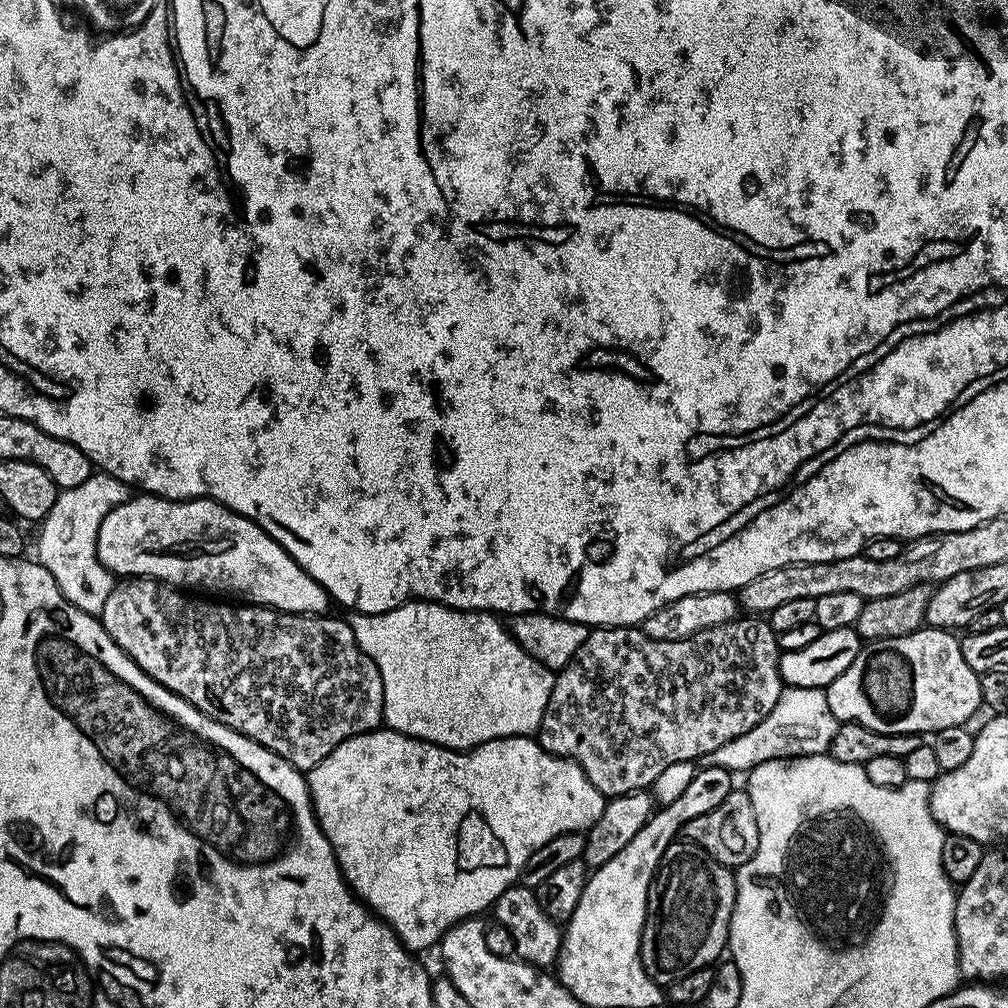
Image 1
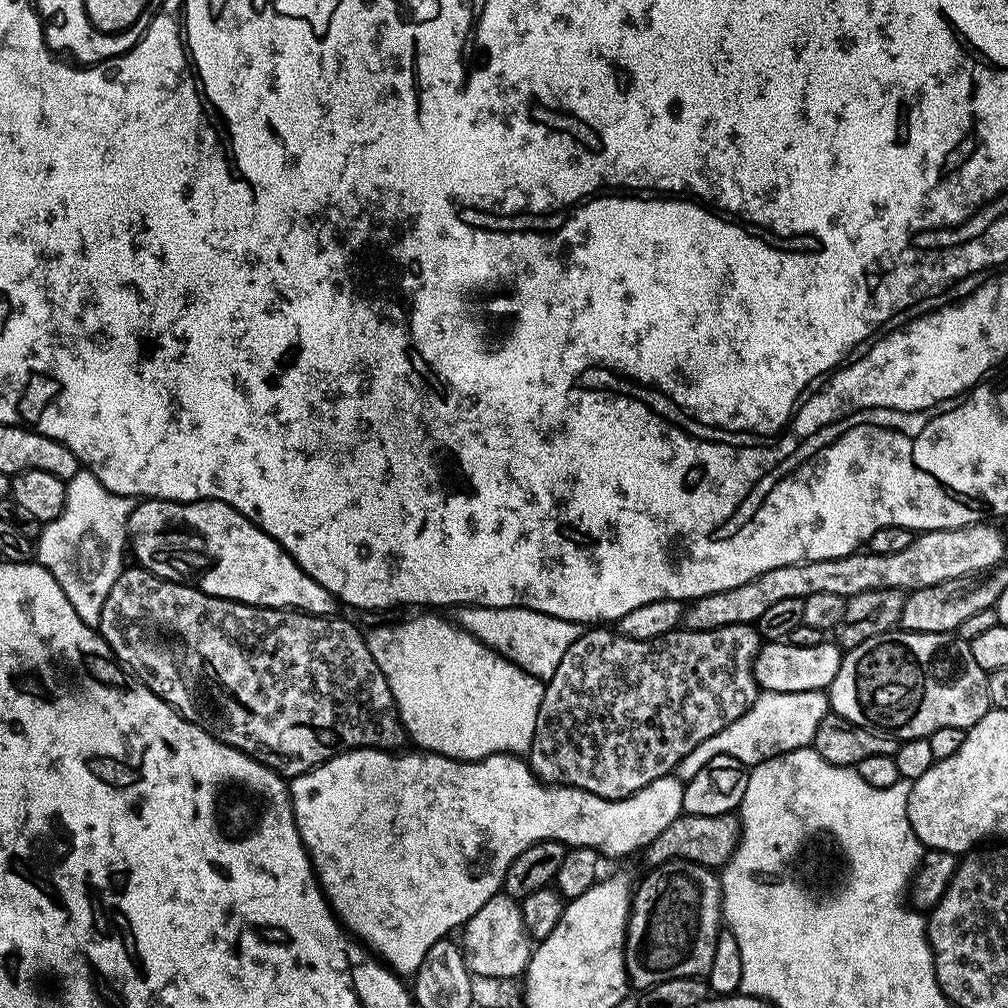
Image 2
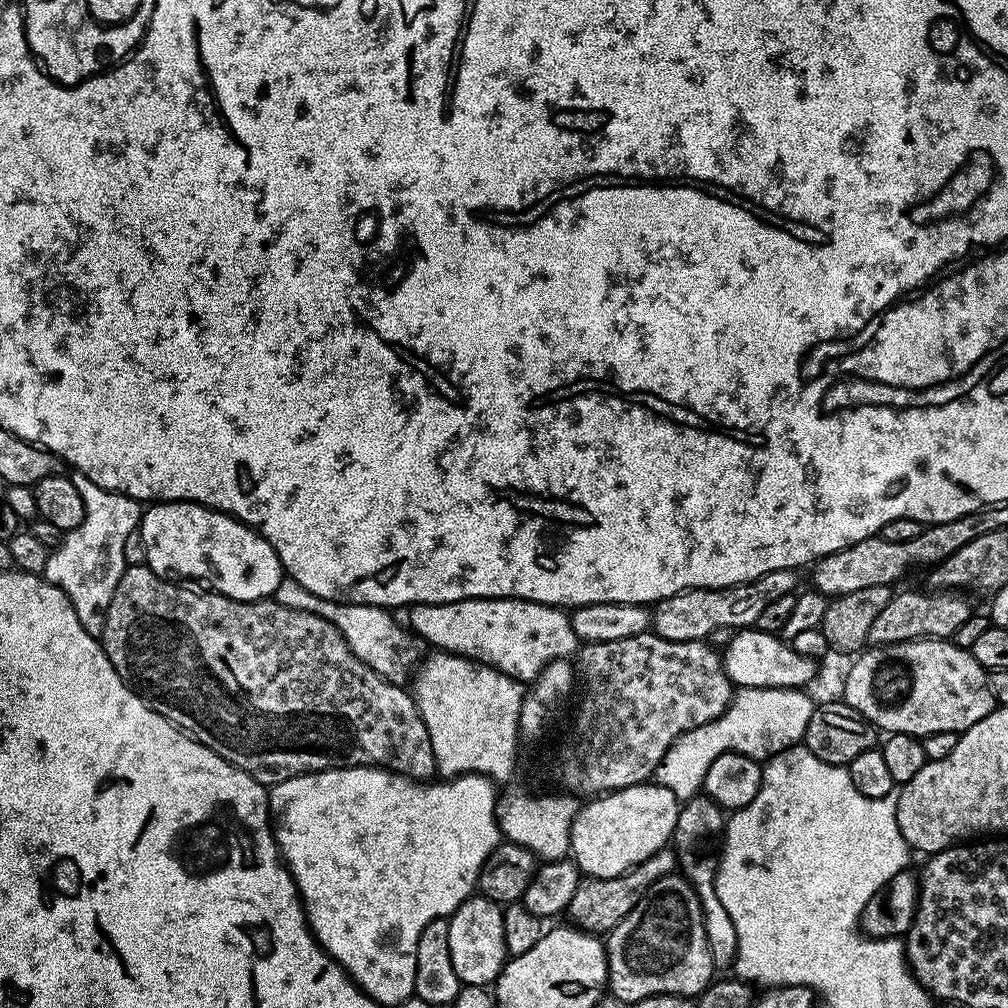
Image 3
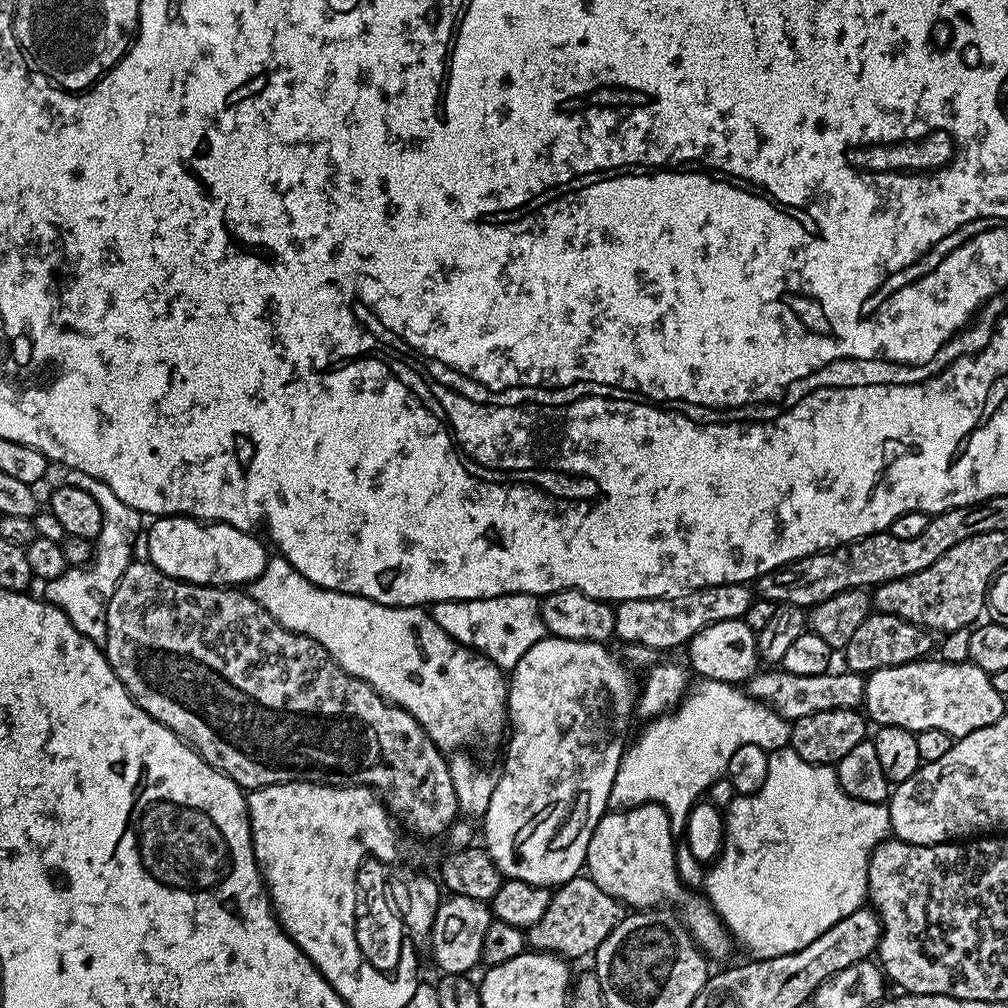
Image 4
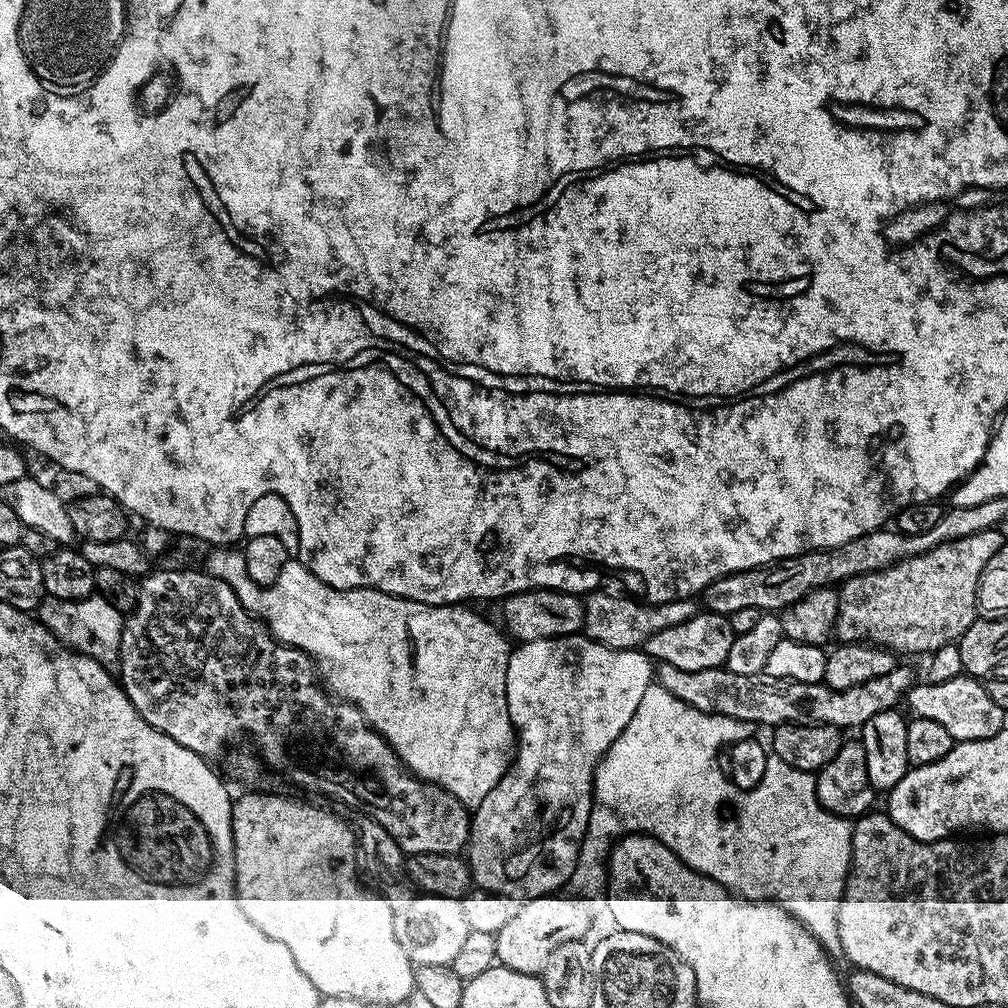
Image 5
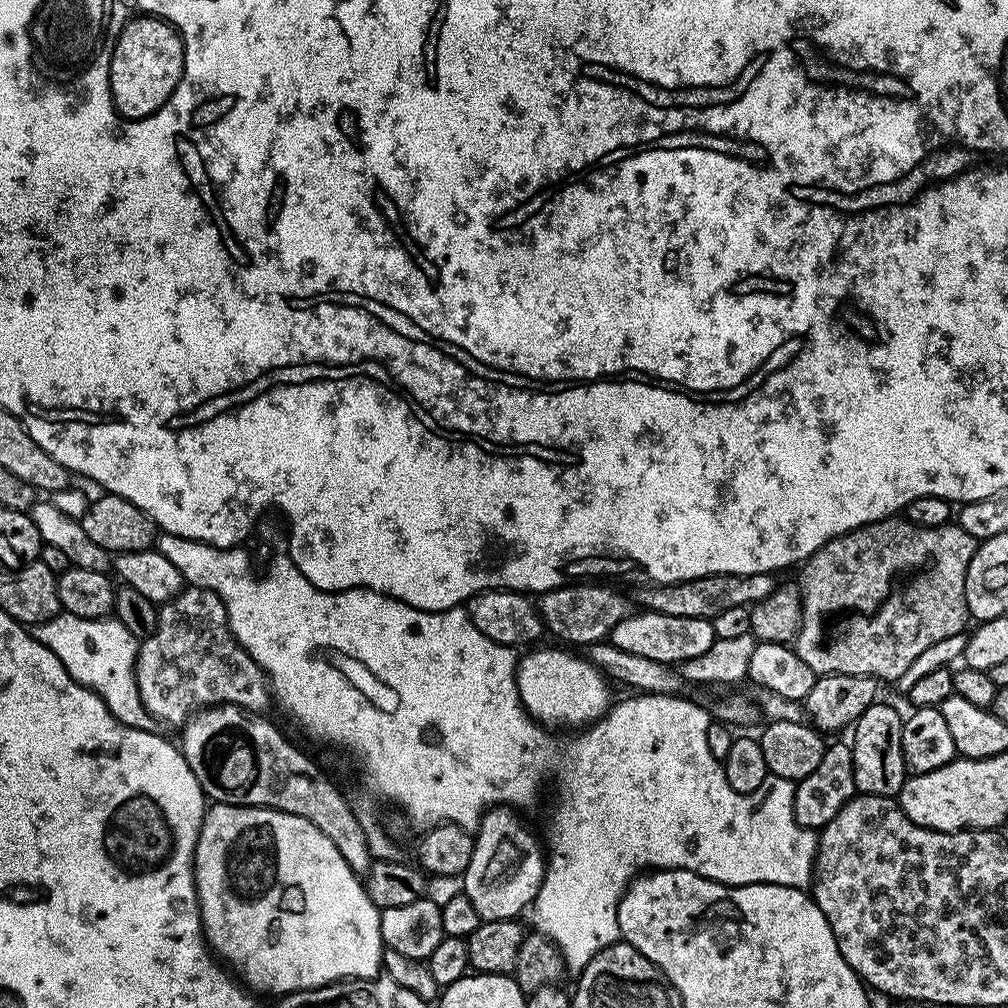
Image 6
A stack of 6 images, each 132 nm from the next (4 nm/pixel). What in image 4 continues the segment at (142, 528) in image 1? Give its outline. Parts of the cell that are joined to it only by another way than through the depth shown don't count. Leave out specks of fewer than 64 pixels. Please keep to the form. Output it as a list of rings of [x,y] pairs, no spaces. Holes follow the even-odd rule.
[[[157,516],[151,521],[152,525],[148,528],[148,556],[147,563],[154,565],[162,574],[166,574],[175,580],[184,580],[187,584],[210,584],[213,588],[227,588],[229,586],[248,586],[252,581],[257,580],[262,574],[262,570],[268,565],[270,552],[260,545],[260,540],[252,532],[243,532],[229,524],[219,522],[205,522],[203,520],[194,520],[190,516]]]

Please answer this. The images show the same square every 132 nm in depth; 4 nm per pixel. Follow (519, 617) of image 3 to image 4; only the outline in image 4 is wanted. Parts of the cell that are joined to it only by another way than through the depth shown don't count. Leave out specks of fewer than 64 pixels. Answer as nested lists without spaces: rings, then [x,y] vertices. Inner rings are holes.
[[[527,592],[510,594],[509,596],[495,596],[485,600],[443,600],[431,605],[430,614],[450,638],[454,638],[462,646],[481,652],[490,662],[499,668],[511,670],[518,666],[522,654],[534,646],[534,642],[543,640],[546,633],[540,600],[529,596]]]

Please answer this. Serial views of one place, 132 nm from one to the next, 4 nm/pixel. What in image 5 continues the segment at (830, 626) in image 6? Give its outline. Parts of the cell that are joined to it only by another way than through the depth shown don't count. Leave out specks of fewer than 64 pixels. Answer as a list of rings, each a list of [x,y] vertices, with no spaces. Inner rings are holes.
[[[999,528],[982,530],[978,534],[970,534],[970,538],[958,538],[954,542],[946,542],[942,546],[934,546],[934,550],[923,552],[917,556],[906,558],[902,562],[890,565],[877,572],[865,576],[855,576],[839,585],[840,602],[836,619],[835,639],[840,642],[869,642],[888,648],[891,652],[924,652],[931,654],[942,646],[955,644],[962,634],[978,618],[976,595],[982,578],[982,570],[986,570],[986,562],[1002,550],[1006,537]]]

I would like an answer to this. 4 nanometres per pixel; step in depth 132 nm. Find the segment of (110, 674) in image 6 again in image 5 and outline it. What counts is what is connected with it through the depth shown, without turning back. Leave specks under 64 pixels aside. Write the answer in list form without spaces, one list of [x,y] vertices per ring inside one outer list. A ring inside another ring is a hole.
[[[99,594],[87,596],[85,600],[58,601],[46,598],[38,609],[38,619],[72,651],[80,652],[105,666],[115,665],[119,661],[120,639],[126,616]]]

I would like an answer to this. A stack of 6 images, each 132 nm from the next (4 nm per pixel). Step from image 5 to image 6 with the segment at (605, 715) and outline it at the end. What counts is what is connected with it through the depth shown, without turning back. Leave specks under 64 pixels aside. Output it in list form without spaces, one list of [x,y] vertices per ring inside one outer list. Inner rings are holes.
[[[537,647],[535,650],[525,651],[528,653],[519,657],[516,665],[516,685],[518,686],[520,703],[531,714],[533,720],[545,726],[557,724],[560,728],[580,730],[589,724],[595,724],[597,720],[603,720],[604,713],[608,711],[614,700],[611,690],[608,689],[610,686],[608,676],[592,665],[583,655],[575,656],[574,653],[567,652],[567,650],[572,651],[567,647],[556,647],[560,648]],[[493,806],[480,817],[478,835],[475,837],[476,845],[474,854],[470,858],[470,866],[462,877],[462,895],[470,898],[474,910],[478,910],[481,921],[485,920],[511,920],[519,917],[520,911],[527,909],[532,901],[536,899],[538,890],[544,881],[544,870],[546,867],[546,852],[536,841],[536,836],[528,832],[528,828],[516,816],[517,813],[508,806]]]

